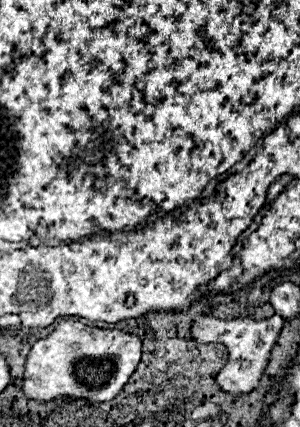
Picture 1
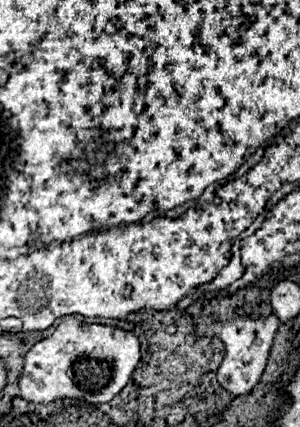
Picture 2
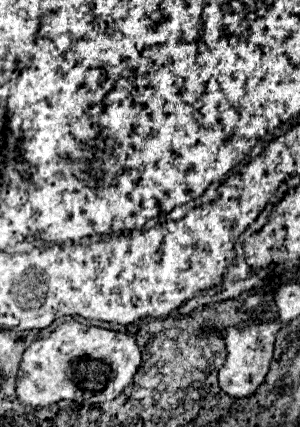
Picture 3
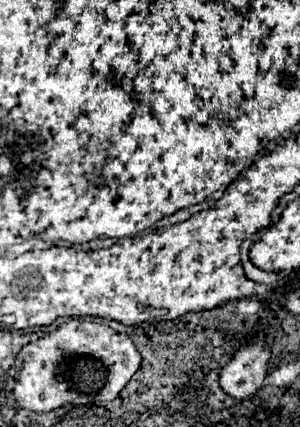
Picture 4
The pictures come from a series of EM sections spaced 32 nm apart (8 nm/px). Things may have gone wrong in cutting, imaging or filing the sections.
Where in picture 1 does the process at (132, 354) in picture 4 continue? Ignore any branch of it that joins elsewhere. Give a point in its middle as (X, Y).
(76, 361)

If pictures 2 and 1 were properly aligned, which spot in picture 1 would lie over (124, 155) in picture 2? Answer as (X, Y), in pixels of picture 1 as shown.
(123, 153)

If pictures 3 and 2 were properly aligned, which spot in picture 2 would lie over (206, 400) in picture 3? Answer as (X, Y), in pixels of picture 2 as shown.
(206, 396)

